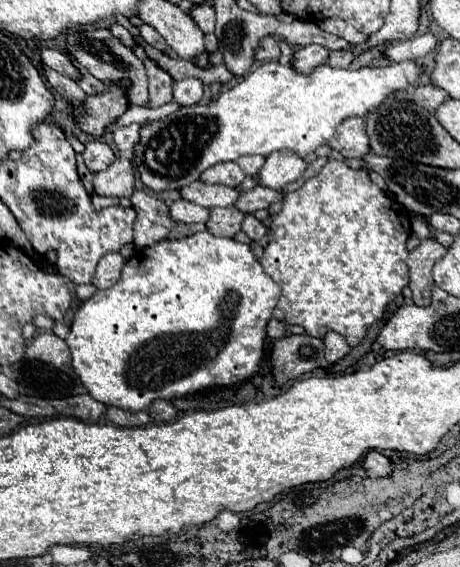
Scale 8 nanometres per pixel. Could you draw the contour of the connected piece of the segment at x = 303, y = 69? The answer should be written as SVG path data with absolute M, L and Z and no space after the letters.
M306 45L294 51L292 69L296 69L298 73L312 73L312 69L316 69L316 65L322 65L326 59L328 59L328 49L320 45Z

